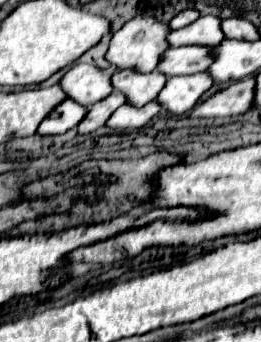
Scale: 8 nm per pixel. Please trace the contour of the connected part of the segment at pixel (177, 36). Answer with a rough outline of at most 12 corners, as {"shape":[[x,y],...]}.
{"shape":[[199,16],[169,34],[171,46],[217,46],[221,18]]}

